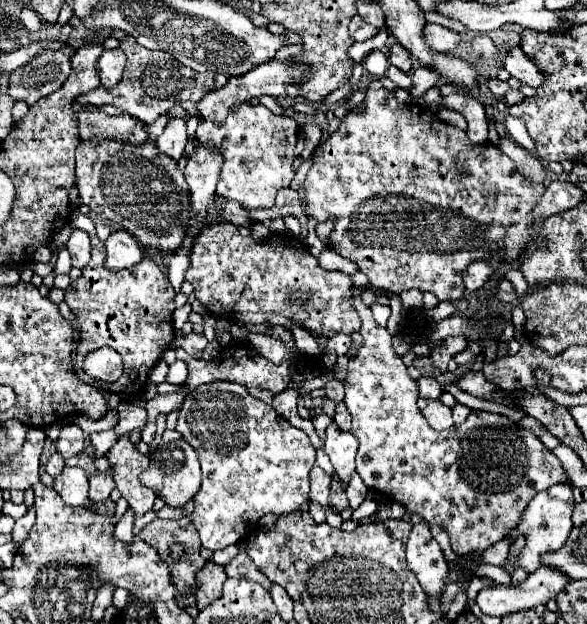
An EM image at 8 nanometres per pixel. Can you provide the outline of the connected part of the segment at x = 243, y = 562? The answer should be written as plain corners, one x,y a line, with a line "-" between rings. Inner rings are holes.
243,545
239,547
239,555
229,565
225,565
225,573
229,577
245,577
245,579
259,581
265,589
271,589
271,581
265,575
261,575
261,571
255,569
253,559
247,555
247,549

